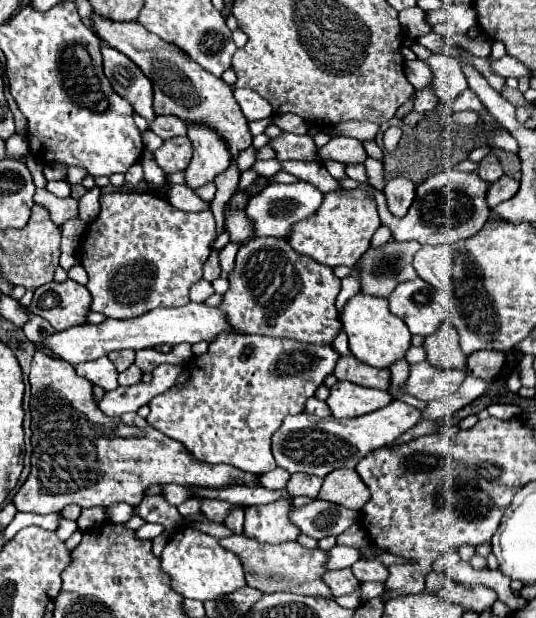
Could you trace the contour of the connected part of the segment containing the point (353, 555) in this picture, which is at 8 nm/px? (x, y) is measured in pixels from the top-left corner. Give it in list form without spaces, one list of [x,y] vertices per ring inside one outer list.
[[[334,546],[332,550],[328,550],[330,554],[330,562],[328,562],[328,570],[340,570],[340,568],[350,568],[354,562],[360,560],[360,552],[348,546]]]

